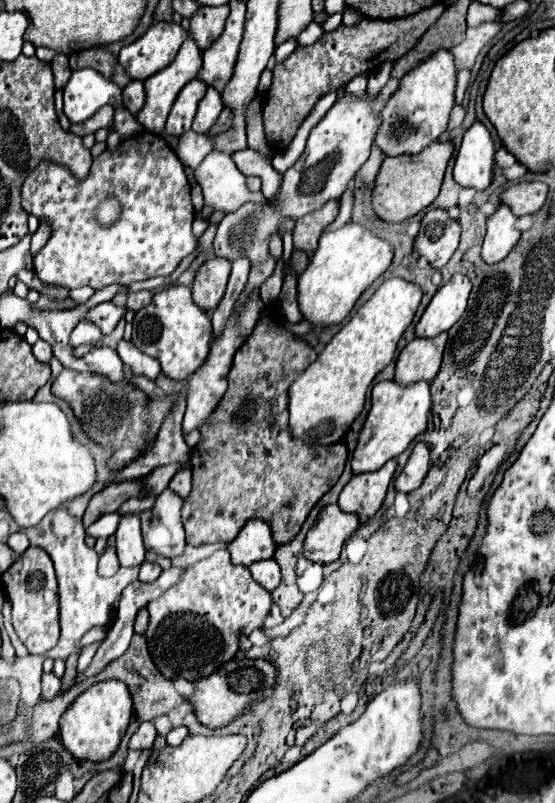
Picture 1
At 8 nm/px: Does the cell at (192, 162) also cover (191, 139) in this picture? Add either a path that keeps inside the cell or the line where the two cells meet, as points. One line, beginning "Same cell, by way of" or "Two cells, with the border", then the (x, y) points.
Same cell, by way of (190, 151)

